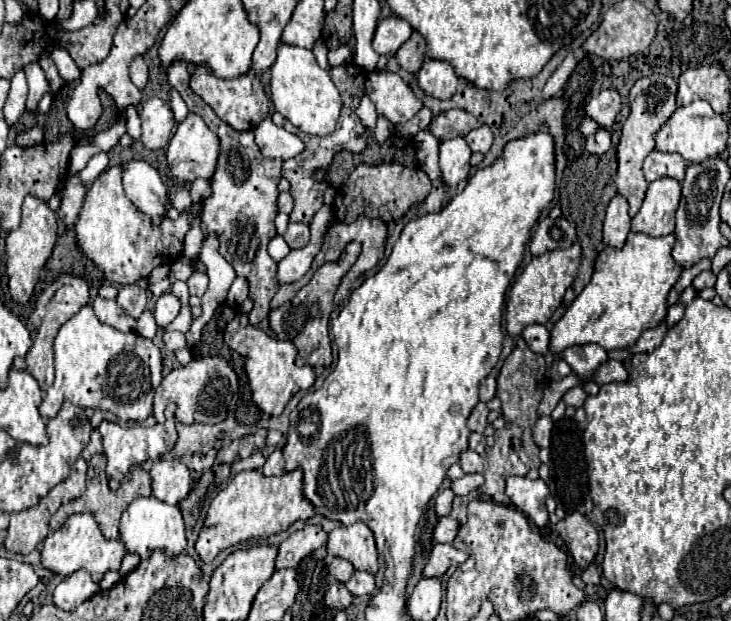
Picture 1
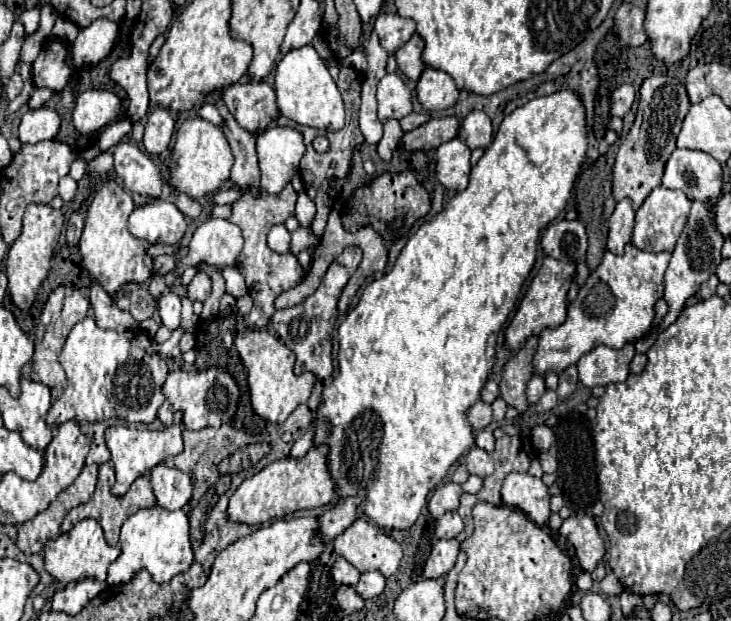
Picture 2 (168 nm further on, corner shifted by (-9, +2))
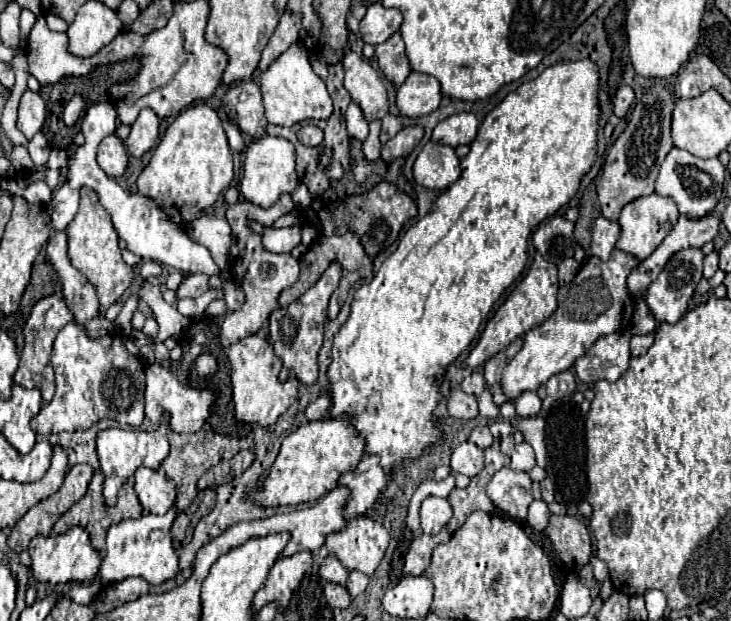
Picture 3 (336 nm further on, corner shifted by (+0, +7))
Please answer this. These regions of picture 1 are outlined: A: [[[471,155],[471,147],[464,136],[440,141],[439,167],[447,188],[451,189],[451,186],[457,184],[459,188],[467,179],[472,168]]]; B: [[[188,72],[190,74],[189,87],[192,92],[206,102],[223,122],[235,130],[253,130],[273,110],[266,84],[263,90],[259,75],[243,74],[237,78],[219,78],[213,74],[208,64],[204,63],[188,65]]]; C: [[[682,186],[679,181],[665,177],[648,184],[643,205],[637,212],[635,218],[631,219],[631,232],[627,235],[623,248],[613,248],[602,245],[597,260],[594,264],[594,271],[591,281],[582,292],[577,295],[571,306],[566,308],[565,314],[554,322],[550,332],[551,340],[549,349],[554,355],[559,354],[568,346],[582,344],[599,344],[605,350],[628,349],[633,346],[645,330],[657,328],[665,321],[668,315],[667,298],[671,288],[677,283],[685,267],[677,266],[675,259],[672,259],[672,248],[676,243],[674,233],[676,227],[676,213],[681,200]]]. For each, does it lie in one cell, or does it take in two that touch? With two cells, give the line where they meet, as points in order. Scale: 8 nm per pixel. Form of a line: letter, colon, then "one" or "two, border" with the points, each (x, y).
A: one
B: one
C: two, border (631, 231), (641, 231), (648, 235), (656, 236), (673, 233)

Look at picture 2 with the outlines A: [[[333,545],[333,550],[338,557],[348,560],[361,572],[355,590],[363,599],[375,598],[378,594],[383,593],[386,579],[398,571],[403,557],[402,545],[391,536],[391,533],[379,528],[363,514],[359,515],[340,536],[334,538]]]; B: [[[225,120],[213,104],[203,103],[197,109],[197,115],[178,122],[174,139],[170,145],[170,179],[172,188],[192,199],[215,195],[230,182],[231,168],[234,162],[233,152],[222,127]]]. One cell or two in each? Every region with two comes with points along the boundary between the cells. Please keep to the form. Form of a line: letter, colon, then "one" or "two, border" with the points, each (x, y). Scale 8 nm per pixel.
A: two, border (361, 573), (369, 569), (375, 569), (387, 578)
B: two, border (197, 115), (209, 121), (221, 128)

